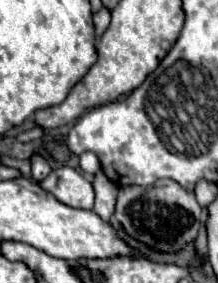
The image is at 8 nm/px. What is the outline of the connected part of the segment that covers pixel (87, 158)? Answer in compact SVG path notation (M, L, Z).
M83 152L81 156L79 156L79 166L81 166L81 170L83 172L89 172L89 174L95 174L101 166L99 166L99 158L97 158L97 154L93 154L93 152Z

